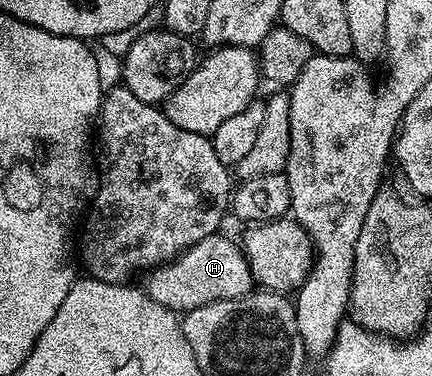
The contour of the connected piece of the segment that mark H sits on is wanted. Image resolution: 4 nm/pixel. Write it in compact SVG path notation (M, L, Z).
M216 233L197 241L182 255L156 267L146 276L145 290L147 296L157 305L167 307L176 313L186 313L201 305L209 305L222 299L240 299L253 290L251 270L243 248L238 242L226 239L223 233Z

